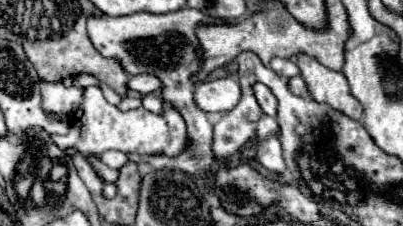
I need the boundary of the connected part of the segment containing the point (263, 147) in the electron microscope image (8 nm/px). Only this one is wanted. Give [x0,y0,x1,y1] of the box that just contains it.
[257,135,287,173]

